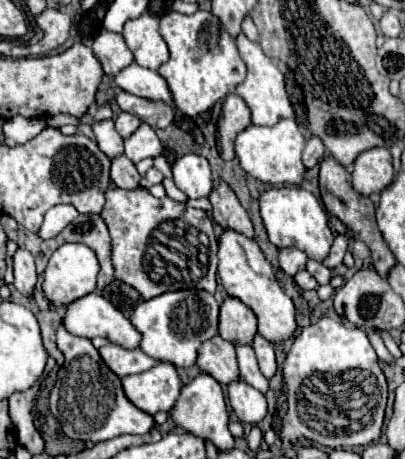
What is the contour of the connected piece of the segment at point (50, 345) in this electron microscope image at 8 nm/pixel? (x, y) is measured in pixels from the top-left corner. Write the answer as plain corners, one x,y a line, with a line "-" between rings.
48,309
48,311
40,311
40,313
36,315
36,319
38,319
40,329
42,329
44,349
48,351
50,357
56,359
58,365
62,365
62,363
64,363
64,355
58,351
58,347
56,347
56,339
54,339
54,335
56,335
56,327
62,323
62,317
60,317
54,309

